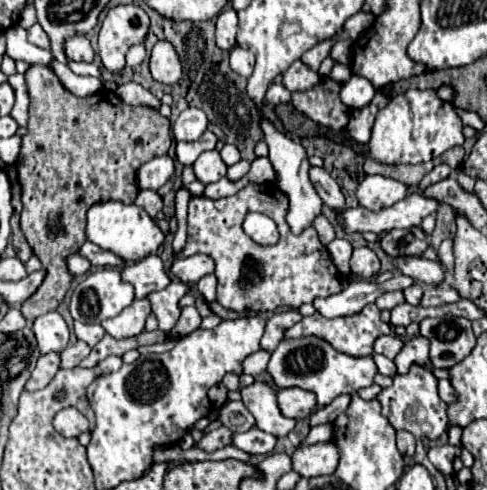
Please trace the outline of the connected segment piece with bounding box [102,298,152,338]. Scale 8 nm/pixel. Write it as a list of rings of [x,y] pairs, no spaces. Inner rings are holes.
[[[148,298],[134,300],[118,316],[104,320],[102,326],[114,338],[132,338],[144,330],[144,324],[146,324],[146,318],[150,316],[150,312],[152,312],[152,308],[150,308]]]

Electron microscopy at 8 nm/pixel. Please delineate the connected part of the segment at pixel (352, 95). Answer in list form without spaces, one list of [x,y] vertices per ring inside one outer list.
[[[352,74],[348,82],[342,84],[342,90],[340,90],[340,98],[342,102],[348,106],[348,108],[362,108],[366,106],[372,96],[374,96],[374,86],[370,84],[370,80],[366,80],[364,76],[358,76],[358,74]]]

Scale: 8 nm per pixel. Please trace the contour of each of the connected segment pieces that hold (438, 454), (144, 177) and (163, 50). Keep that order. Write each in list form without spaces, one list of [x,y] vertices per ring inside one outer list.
[[[446,444],[446,446],[436,446],[436,448],[430,448],[428,450],[428,458],[430,462],[442,472],[442,474],[452,474],[452,462],[454,458],[460,456],[460,446],[452,446],[452,444]]]
[[[170,156],[152,158],[138,170],[138,188],[158,190],[170,180],[172,174],[174,174],[174,160]]]
[[[158,40],[154,44],[152,54],[150,54],[150,72],[156,82],[168,84],[168,86],[180,82],[182,62],[180,62],[180,56],[178,56],[176,48],[172,46],[172,42]]]

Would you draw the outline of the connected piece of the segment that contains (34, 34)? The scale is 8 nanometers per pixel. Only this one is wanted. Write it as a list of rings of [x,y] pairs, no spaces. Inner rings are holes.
[[[34,24],[34,26],[28,28],[28,40],[32,44],[40,46],[40,48],[48,48],[50,46],[50,42],[46,40],[46,32],[42,32],[42,28],[38,28],[38,24]]]

